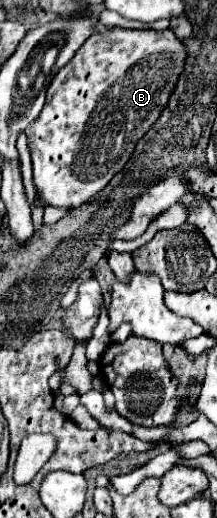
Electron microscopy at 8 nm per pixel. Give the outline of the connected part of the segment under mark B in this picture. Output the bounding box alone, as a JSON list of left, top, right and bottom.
[26,29,188,207]

